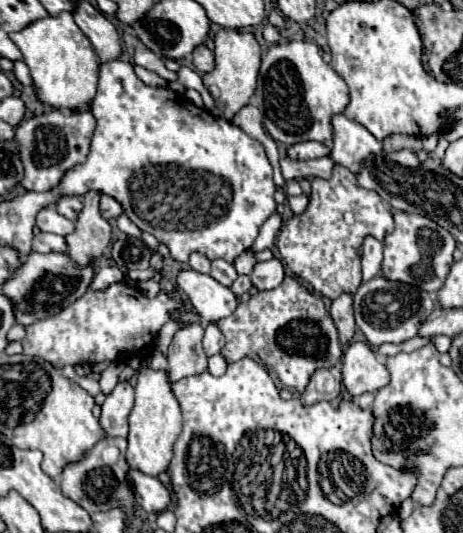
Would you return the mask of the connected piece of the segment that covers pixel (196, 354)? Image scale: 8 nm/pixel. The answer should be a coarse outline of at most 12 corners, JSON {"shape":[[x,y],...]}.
{"shape":[[200,324],[178,330],[168,348],[170,382],[208,368]]}

